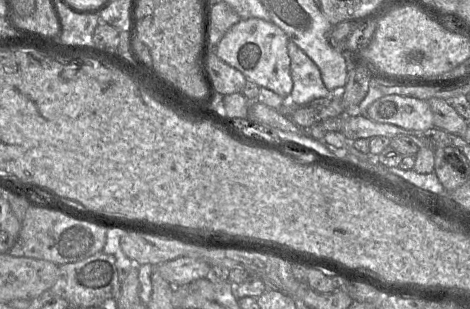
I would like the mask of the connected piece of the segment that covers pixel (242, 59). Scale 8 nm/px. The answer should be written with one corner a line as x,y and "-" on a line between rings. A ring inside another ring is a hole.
259,18
241,19
224,35
216,48
216,55
231,67
239,70
259,87
272,90
282,98
288,98
293,88
288,54
289,38
272,21

